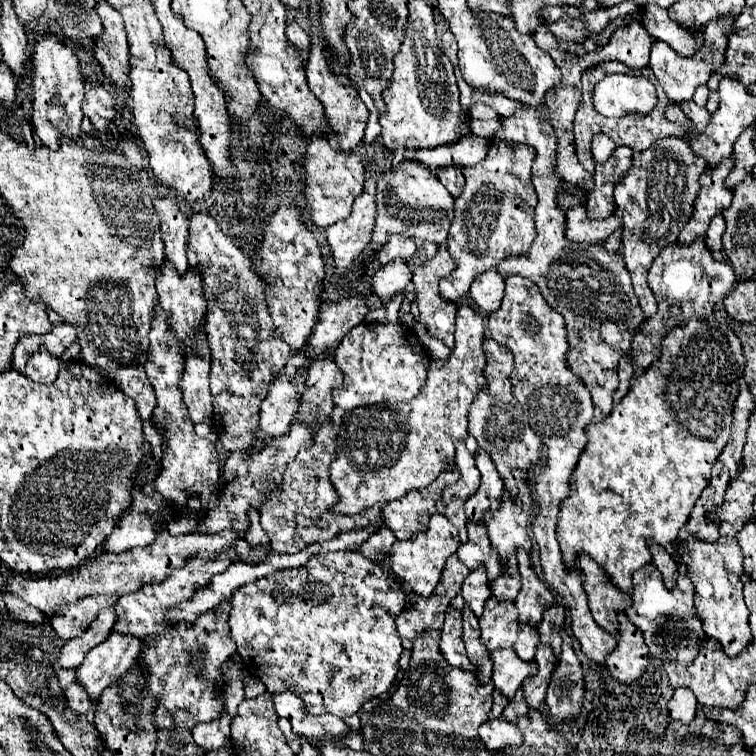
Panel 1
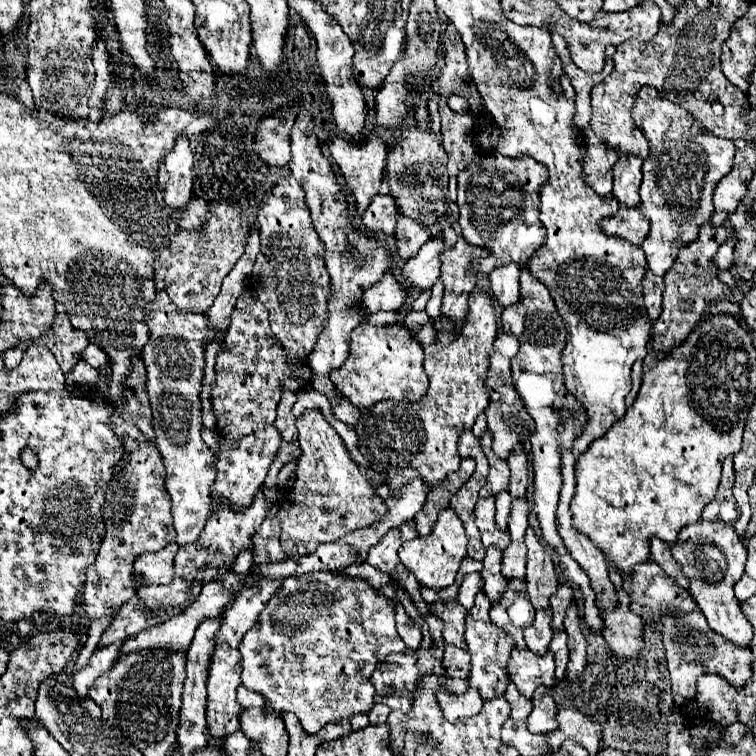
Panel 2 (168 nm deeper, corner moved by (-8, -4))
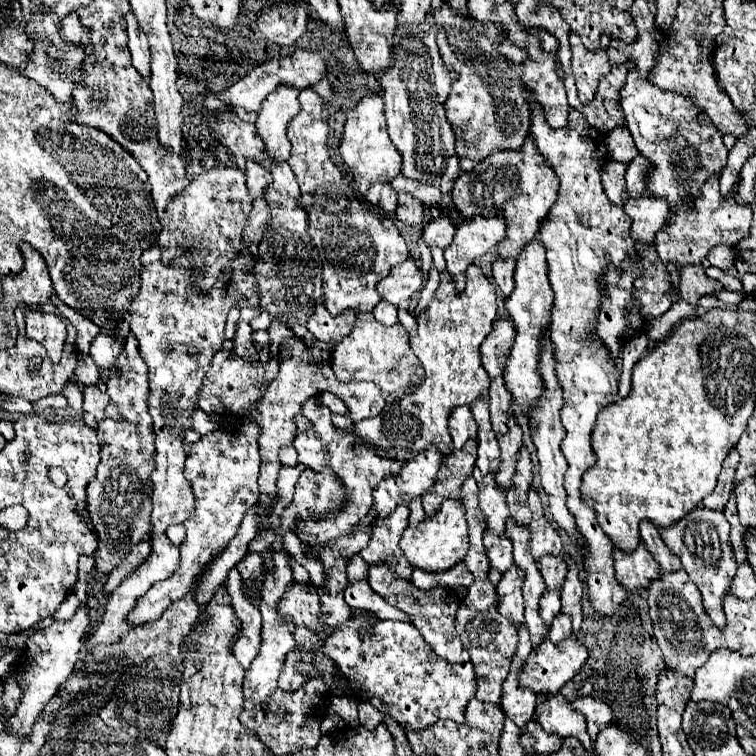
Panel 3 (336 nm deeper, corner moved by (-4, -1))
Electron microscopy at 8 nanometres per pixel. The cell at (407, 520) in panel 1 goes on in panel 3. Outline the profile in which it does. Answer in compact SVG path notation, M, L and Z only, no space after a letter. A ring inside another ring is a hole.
M469 439L461 449L455 449L451 457L443 459L443 465L435 477L435 487L423 493L423 509L427 515L435 513L443 499L459 499L463 481L471 475L477 459L477 439Z

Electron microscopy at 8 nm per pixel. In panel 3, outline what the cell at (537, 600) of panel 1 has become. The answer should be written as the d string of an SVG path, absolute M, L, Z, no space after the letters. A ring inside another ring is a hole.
M533 487L529 491L529 509L533 513L529 527L531 527L531 553L533 553L535 561L539 561L547 553L561 555L563 553L561 535L553 527L551 519L545 517L541 499L539 499L539 495L537 495L537 491Z

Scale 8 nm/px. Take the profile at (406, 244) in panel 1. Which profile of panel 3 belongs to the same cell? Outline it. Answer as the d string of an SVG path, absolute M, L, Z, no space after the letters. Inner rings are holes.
M399 191L399 205L397 205L397 219L405 225L423 225L423 203L413 197L411 193Z

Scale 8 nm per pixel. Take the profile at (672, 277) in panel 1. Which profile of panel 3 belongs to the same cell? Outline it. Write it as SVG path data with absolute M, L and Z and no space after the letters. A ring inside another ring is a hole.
M711 177L711 181L707 181L699 189L699 197L695 197L695 213L677 213L675 217L669 215L663 229L659 229L655 237L659 259L667 265L671 279L677 283L679 281L677 265L701 263L715 245L723 245L723 243L735 245L735 241L747 237L751 229L751 221L753 221L751 209L737 203L735 191L731 191L727 197L721 197L719 177Z

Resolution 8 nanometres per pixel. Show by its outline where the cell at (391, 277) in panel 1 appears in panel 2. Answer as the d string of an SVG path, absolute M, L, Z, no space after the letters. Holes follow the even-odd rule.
M431 238L427 244L423 244L421 250L413 258L409 258L401 268L401 276L405 284L421 292L431 288L439 278L441 252L443 252L443 242L439 238Z

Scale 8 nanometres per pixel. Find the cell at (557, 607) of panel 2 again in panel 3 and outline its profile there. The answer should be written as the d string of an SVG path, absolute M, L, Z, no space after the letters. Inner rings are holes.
M543 557L543 561L539 561L539 569L547 583L547 589L557 589L557 591L563 589L567 565L561 557Z

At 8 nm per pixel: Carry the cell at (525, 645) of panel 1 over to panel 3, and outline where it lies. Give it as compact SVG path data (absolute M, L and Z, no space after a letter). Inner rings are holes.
M545 591L543 597L539 599L539 615L541 615L541 619L547 625L551 625L551 621L559 613L559 609L561 609L561 605L559 605L559 591Z

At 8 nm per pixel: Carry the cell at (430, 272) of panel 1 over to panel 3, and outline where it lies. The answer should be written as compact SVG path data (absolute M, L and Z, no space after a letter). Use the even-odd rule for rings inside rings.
M503 215L495 217L471 217L471 221L459 225L453 243L445 249L447 271L453 277L457 291L465 289L465 271L477 255L491 253L499 241L503 241L505 221Z

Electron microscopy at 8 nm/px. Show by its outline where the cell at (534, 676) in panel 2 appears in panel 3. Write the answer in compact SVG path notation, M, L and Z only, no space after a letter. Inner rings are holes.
M571 637L571 639L567 639L567 641L559 643L559 645L553 645L549 639L545 639L539 649L531 651L527 663L525 663L523 669L521 669L519 681L521 681L523 687L533 689L535 693L557 695L559 689L561 689L567 681L571 681L575 675L579 675L579 671L581 671L581 667L585 665L587 657L589 657L587 647L585 647L579 639L575 639L575 637Z

